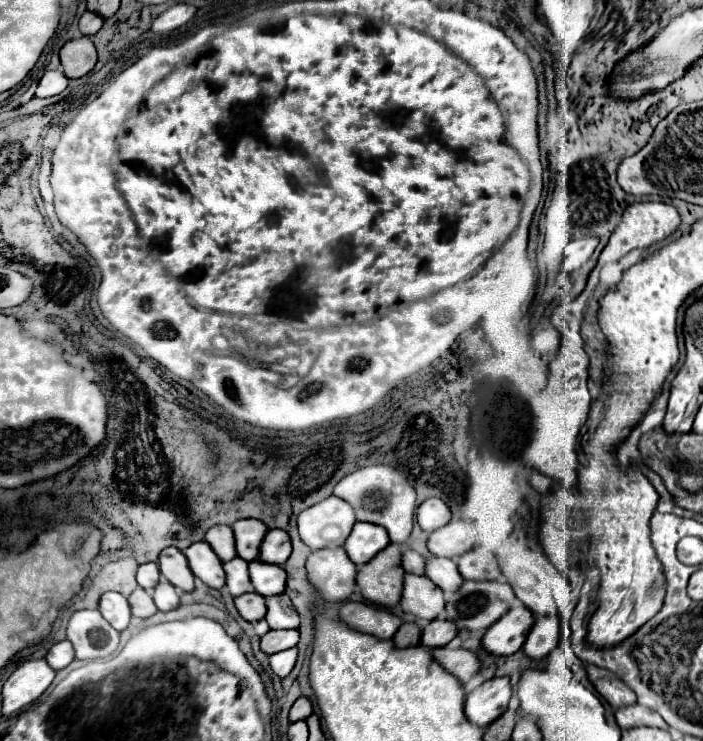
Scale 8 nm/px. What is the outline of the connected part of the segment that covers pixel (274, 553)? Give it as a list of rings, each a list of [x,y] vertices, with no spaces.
[[[269,530],[263,538],[263,544],[259,548],[259,556],[257,560],[263,560],[265,564],[277,564],[283,566],[285,560],[291,554],[291,542],[285,530]]]

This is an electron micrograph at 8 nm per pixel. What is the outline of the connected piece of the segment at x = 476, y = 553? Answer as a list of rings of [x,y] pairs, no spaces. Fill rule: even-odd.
[[[475,546],[457,560],[457,570],[465,580],[501,580],[497,558],[483,546]]]

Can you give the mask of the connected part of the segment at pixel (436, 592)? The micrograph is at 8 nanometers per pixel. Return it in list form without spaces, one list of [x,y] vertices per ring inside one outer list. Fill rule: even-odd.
[[[405,574],[405,586],[401,596],[401,610],[413,614],[417,620],[435,620],[443,614],[445,598],[443,592],[427,578]]]

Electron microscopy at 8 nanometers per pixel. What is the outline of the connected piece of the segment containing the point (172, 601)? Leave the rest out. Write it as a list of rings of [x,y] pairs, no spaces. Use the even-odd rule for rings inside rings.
[[[161,580],[153,588],[153,602],[155,602],[157,610],[161,610],[161,612],[173,610],[179,606],[179,592],[167,580]]]

